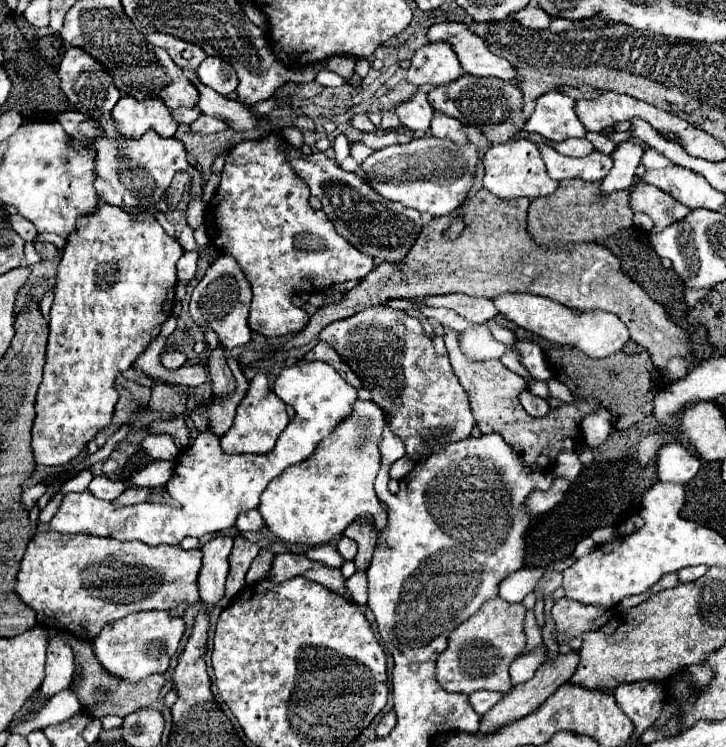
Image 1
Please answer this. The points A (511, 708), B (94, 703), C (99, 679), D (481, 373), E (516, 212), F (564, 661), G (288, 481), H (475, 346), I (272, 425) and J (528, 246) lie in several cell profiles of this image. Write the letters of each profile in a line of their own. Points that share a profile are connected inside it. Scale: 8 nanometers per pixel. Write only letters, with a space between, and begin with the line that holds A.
A F
B C
D
E J
G
H
I

